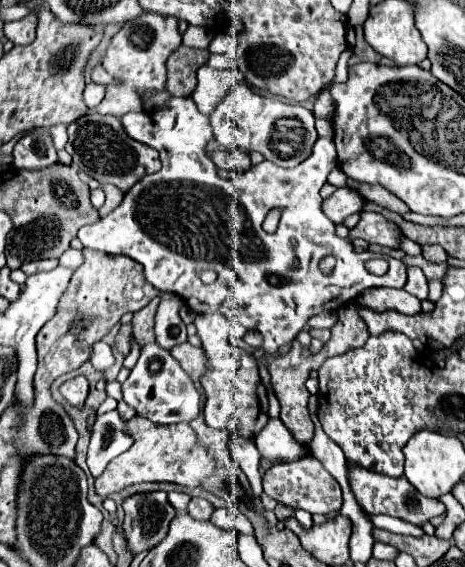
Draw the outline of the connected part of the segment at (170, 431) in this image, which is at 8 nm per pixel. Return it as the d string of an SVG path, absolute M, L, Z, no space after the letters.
M133 416L127 422L127 432L133 436L133 446L113 458L105 472L95 478L99 496L109 496L129 484L137 482L175 482L183 486L199 486L205 476L211 474L211 456L197 446L195 432L187 424L155 424L147 418Z

